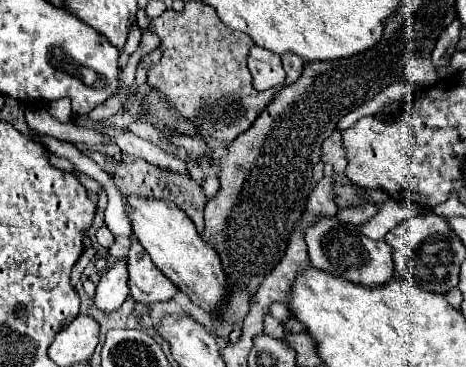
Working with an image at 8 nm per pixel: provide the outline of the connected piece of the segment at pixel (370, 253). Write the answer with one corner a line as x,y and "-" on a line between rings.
323,217
305,231
311,265
319,271
343,277
365,287
379,287
393,279
391,247
385,241
373,241
361,233
359,227
341,223
337,217

